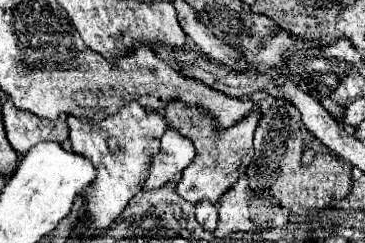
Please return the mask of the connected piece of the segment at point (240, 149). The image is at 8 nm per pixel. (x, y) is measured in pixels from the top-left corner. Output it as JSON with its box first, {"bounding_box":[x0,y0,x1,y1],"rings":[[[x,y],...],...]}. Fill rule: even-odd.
{"bounding_box":[163,102,259,204],"rings":[[[171,102],[163,110],[163,118],[167,128],[177,130],[181,136],[189,138],[197,150],[193,164],[189,164],[181,180],[175,184],[175,192],[191,204],[203,200],[217,204],[223,192],[227,192],[241,176],[245,176],[245,168],[253,158],[253,132],[257,128],[259,116],[247,116],[247,120],[239,120],[239,124],[235,124],[235,128],[227,128],[219,140],[215,140],[215,124],[211,124],[211,116],[207,116],[207,112],[199,112],[197,108],[187,108],[185,104]]]}

